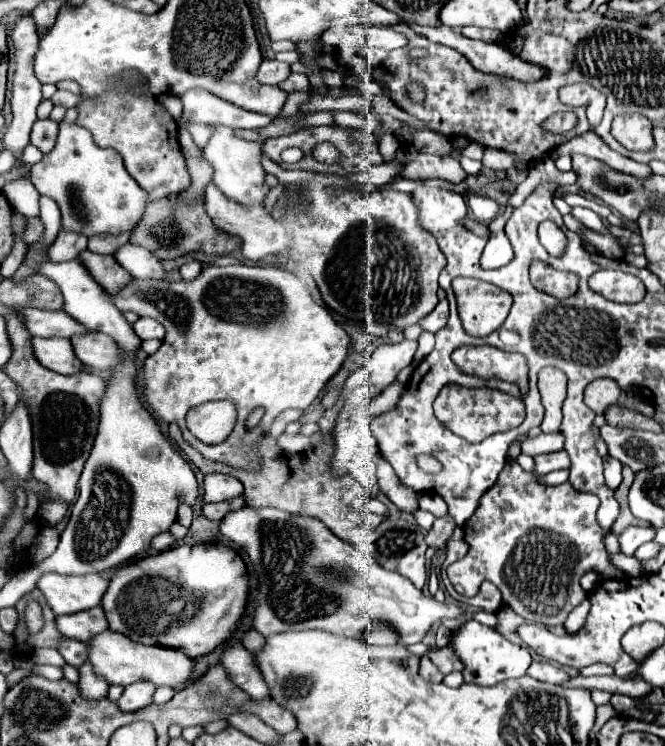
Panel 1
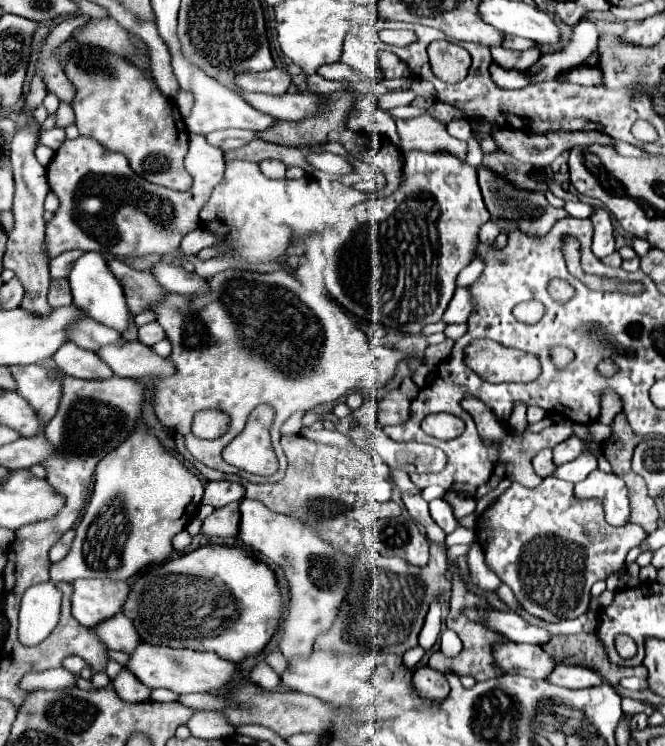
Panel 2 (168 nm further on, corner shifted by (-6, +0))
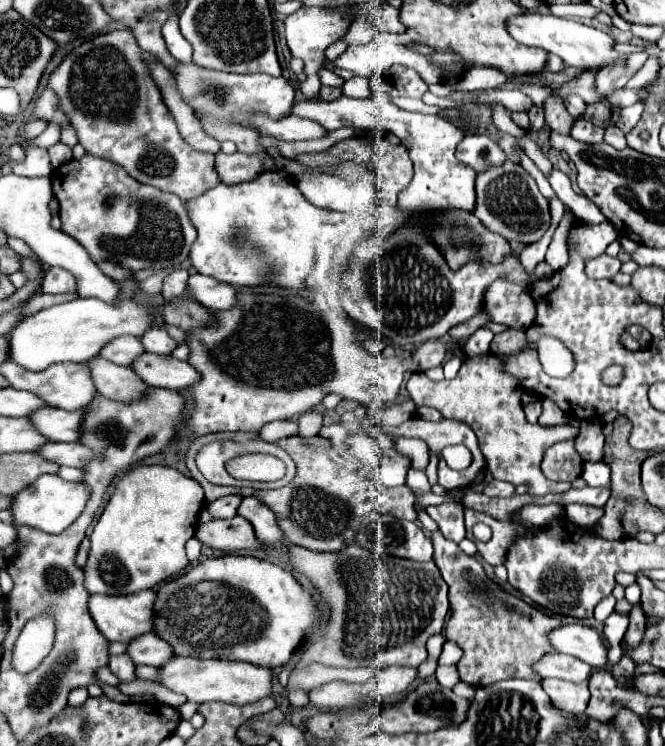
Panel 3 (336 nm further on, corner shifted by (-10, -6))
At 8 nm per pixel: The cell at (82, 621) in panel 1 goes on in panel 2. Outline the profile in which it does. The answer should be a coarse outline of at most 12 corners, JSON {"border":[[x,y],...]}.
{"border":[[124,614],[92,630],[110,650],[132,652],[140,642]]}

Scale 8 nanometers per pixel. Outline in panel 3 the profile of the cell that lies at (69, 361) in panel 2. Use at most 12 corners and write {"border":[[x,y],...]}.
{"border":[[102,356],[88,362],[98,394],[118,402],[144,396],[148,384]]}

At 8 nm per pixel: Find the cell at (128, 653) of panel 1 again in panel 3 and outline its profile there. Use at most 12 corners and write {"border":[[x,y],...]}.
{"border":[[172,658],[160,682],[190,702],[254,704],[272,670]]}

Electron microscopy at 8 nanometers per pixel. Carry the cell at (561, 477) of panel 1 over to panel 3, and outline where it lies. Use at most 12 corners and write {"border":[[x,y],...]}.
{"border":[[586,462],[581,477],[588,486],[610,487],[606,462]]}

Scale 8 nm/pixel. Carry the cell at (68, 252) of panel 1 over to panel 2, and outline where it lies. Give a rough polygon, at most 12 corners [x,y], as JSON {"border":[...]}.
{"border":[[80,250],[56,256],[50,264],[52,278],[66,278]]}

